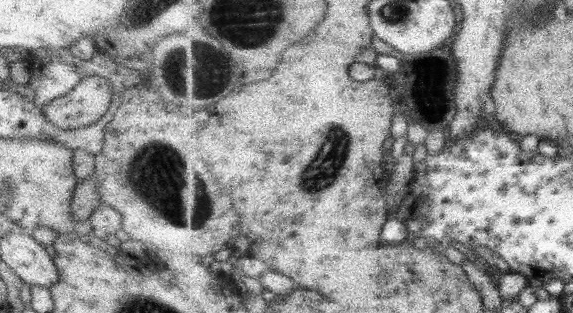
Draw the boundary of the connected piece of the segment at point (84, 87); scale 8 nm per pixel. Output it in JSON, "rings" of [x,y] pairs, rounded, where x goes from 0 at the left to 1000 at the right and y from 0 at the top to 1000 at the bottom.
{"rings":[[[171,243],[141,252],[129,284],[75,339],[79,380],[99,412],[131,412],[166,393],[194,329],[194,278]]]}

